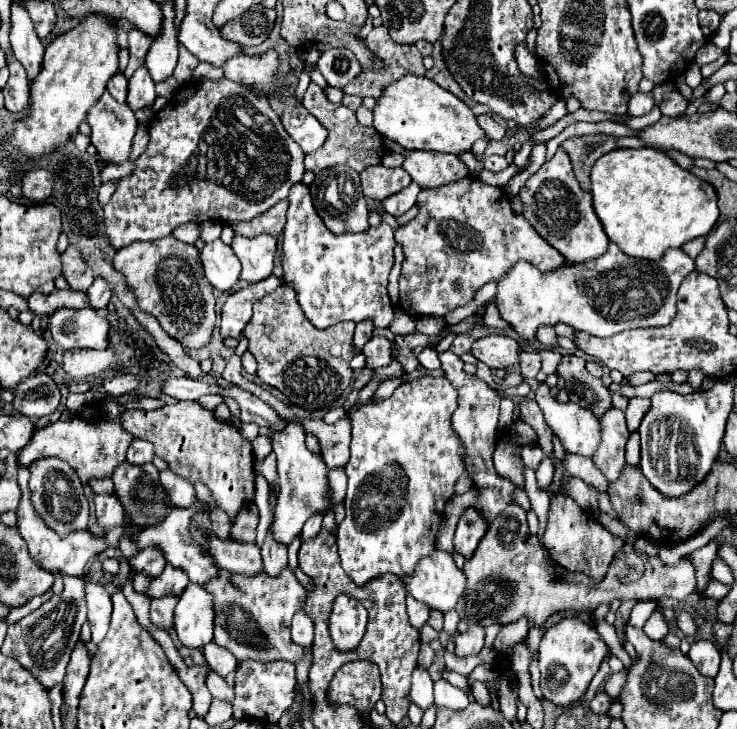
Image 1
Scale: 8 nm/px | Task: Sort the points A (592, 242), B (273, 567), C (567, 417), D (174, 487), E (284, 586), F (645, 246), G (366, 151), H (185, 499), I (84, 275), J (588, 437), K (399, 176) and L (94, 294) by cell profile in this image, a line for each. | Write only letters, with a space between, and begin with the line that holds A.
A
B
C J
D H
E
F
G
I
K
L

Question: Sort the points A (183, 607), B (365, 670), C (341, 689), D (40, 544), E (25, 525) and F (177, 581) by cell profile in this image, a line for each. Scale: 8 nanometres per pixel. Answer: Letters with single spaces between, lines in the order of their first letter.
A
B C
D E
F

